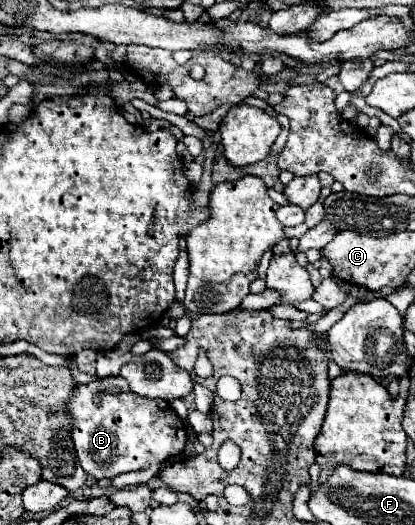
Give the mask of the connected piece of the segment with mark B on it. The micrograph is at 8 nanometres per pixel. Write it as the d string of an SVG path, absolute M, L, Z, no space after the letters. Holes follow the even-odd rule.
M122 376L98 378L90 384L78 386L70 398L68 410L74 418L72 440L78 460L86 474L98 480L162 464L174 454L174 446L186 446L188 440L182 420L166 400L152 400L130 392ZM106 388L118 388L120 392L110 394ZM94 394L100 394L100 404L94 402Z

